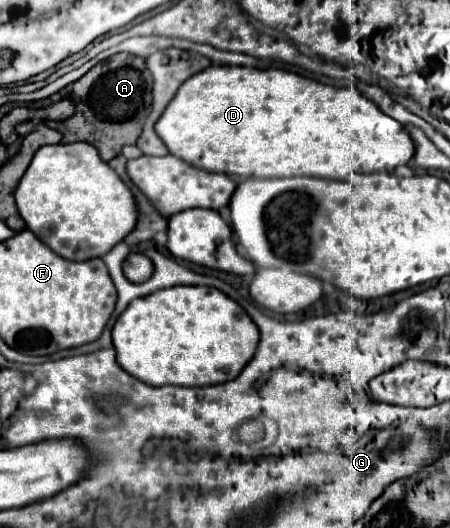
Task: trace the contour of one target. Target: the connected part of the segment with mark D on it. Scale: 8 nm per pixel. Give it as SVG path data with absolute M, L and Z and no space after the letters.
M211 65L177 89L173 101L157 119L155 131L169 153L189 165L213 173L265 179L289 179L295 175L347 179L353 173L393 173L397 165L405 165L413 157L415 149L403 125L381 113L357 87L331 87L285 69Z

